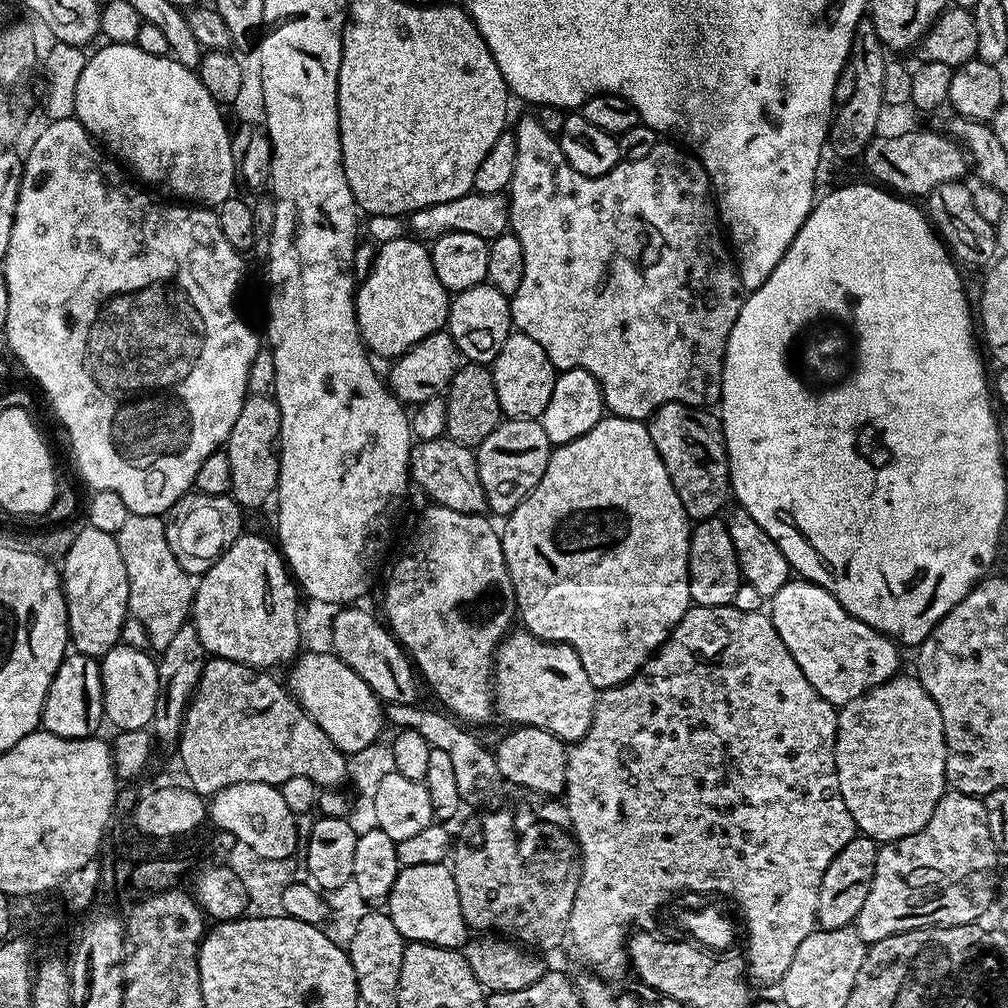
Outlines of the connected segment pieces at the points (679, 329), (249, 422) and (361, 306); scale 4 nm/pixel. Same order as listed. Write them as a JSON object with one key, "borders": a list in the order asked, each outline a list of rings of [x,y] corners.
{"borders":[[[[528,114],[522,117],[516,128],[514,127],[514,135],[518,146],[518,158],[514,161],[514,178],[506,190],[508,223],[518,242],[522,242],[522,254],[526,254],[526,270],[522,270],[522,282],[510,298],[513,329],[534,338],[534,342],[538,342],[538,346],[546,350],[546,358],[550,358],[550,362],[560,372],[569,372],[572,368],[581,368],[589,372],[600,383],[604,407],[613,416],[647,421],[648,417],[664,404],[715,405],[720,399],[724,355],[730,330],[734,330],[734,322],[738,322],[738,314],[744,305],[746,293],[740,287],[737,265],[722,235],[718,209],[710,191],[710,181],[708,173],[704,171],[704,165],[695,155],[679,147],[676,149],[672,144],[658,142],[654,150],[646,154],[646,158],[625,160],[601,176],[583,176],[578,174],[578,170],[574,170],[574,166],[570,166],[570,162],[566,162],[559,139],[542,130],[535,115]]],[[[249,395],[242,406],[242,414],[238,414],[238,422],[234,422],[234,430],[230,430],[226,451],[230,458],[231,497],[241,509],[260,508],[269,499],[275,497],[276,486],[280,483],[280,407],[271,395]]],[[[416,238],[379,245],[370,274],[359,281],[354,295],[360,339],[373,357],[402,356],[448,323],[450,293],[442,286],[438,274],[434,274],[431,251]]]]}

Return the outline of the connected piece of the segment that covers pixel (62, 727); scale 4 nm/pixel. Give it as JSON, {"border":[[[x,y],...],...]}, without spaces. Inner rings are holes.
{"border":[[[79,654],[65,656],[63,662],[58,666],[58,670],[54,674],[54,682],[50,682],[50,690],[46,694],[42,717],[43,731],[62,738],[85,740],[88,736],[96,736],[99,733],[100,724],[104,723],[102,678],[97,657]]]}

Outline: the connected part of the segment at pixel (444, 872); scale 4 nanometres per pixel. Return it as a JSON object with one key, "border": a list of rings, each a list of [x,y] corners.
{"border":[[[447,863],[401,868],[388,895],[386,911],[405,941],[460,950],[470,939],[458,902],[458,886],[454,886],[454,874]]]}

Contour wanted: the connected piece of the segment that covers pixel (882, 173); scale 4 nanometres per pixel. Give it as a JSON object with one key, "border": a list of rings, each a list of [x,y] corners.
{"border":[[[910,130],[902,134],[878,134],[867,144],[862,162],[877,183],[895,193],[912,198],[926,196],[948,181],[963,181],[970,172],[970,161],[961,145],[945,133],[932,130]]]}

